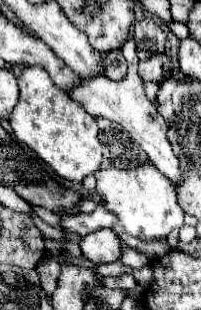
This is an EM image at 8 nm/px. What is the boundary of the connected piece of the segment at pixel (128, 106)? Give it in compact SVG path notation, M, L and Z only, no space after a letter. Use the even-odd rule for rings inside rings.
M128 39L122 47L122 53L124 53L124 59L128 61L128 75L122 79L122 81L110 81L110 79L102 79L102 77L86 77L86 79L80 79L80 83L68 91L68 95L80 103L92 117L104 117L104 119L110 119L110 121L116 121L118 125L122 125L130 137L148 153L150 161L174 183L182 183L182 169L180 169L180 163L178 163L178 157L174 155L172 147L170 147L170 141L166 137L166 131L168 131L168 125L166 121L162 119L162 115L156 111L156 105L150 103L146 99L146 93L144 93L144 81L138 77L136 69L138 69L138 55L136 55L136 45L132 39Z

